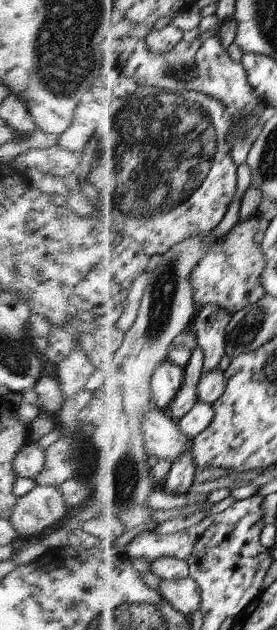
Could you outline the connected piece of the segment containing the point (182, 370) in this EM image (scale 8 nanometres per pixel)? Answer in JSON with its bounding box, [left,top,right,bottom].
[154,360,186,411]

